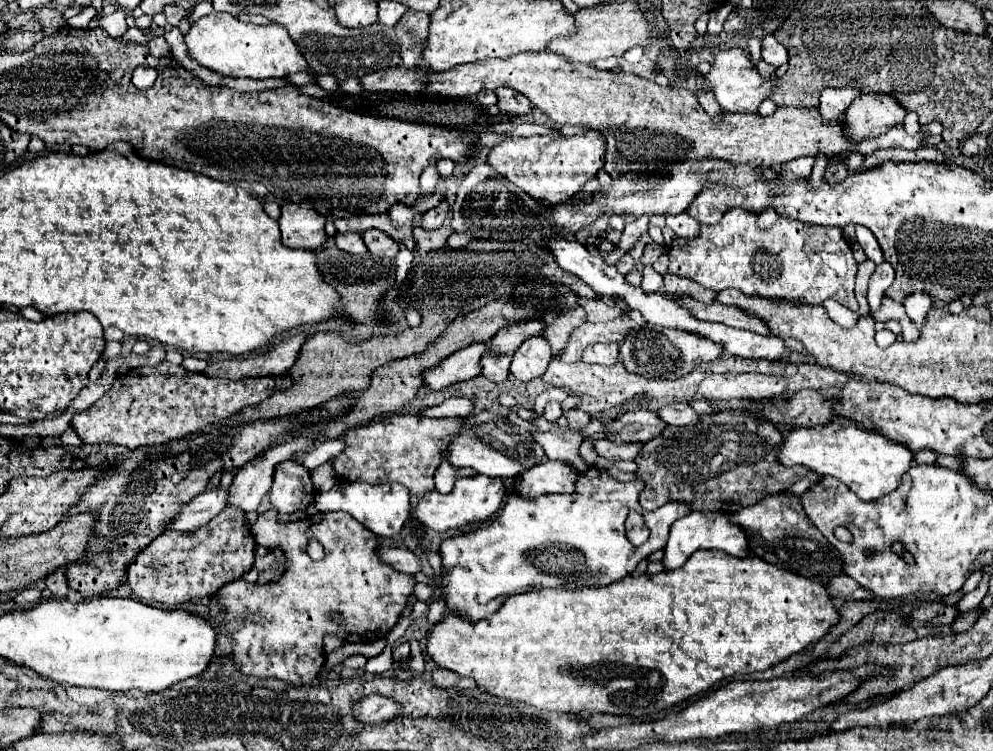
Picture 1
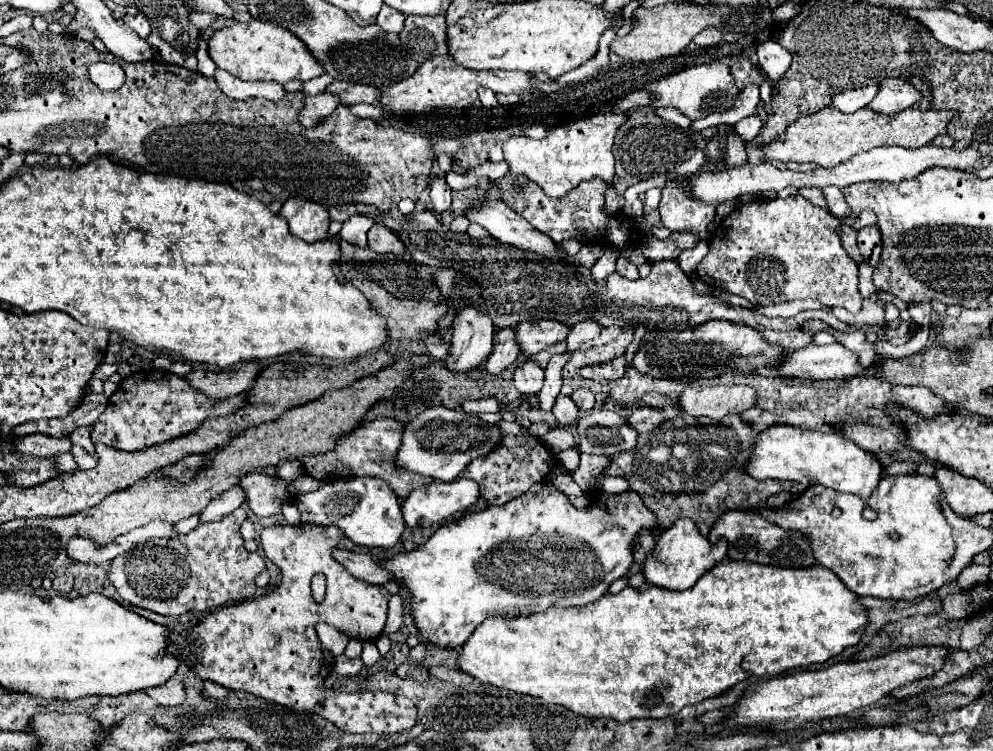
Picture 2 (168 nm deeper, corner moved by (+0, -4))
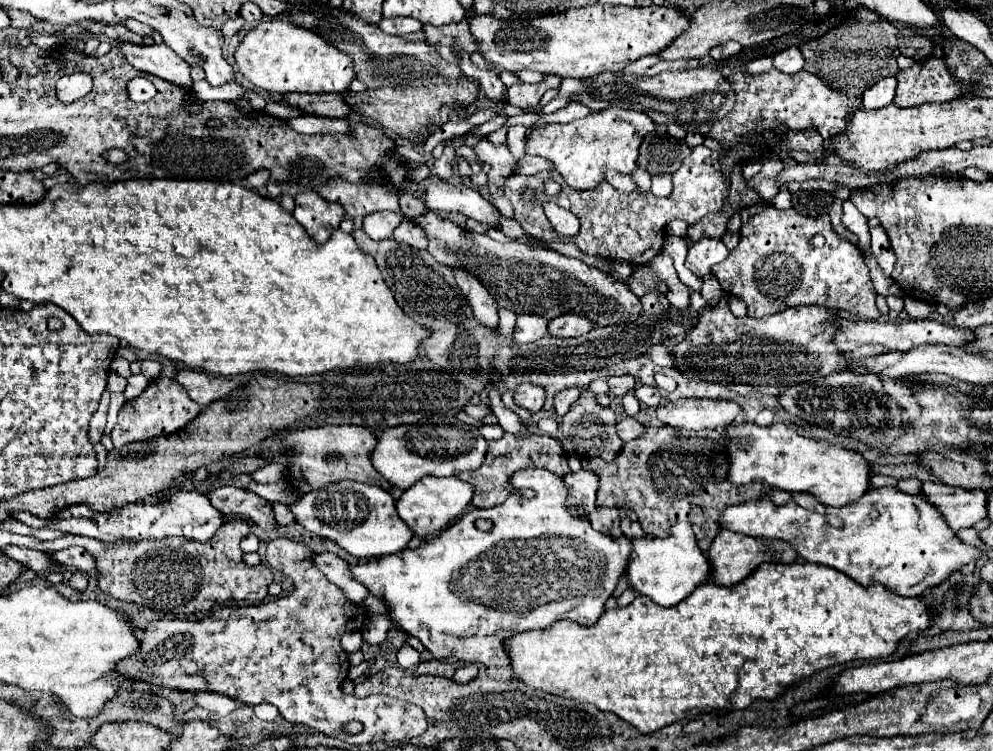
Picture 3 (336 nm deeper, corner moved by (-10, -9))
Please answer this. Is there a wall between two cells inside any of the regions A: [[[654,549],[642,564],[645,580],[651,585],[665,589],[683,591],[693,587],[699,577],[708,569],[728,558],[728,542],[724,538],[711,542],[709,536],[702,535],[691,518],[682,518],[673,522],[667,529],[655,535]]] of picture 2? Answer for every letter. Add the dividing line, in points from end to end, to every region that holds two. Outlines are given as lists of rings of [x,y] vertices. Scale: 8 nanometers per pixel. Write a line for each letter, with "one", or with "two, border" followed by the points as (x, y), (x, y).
A: one

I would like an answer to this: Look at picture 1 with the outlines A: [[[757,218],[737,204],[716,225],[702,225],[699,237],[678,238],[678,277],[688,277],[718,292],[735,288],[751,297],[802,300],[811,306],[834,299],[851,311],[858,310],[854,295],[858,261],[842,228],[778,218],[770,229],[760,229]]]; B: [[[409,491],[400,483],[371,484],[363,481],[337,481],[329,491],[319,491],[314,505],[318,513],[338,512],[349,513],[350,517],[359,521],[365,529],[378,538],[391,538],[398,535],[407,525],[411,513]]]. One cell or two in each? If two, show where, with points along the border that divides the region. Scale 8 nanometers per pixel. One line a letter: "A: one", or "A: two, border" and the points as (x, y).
A: one
B: one

